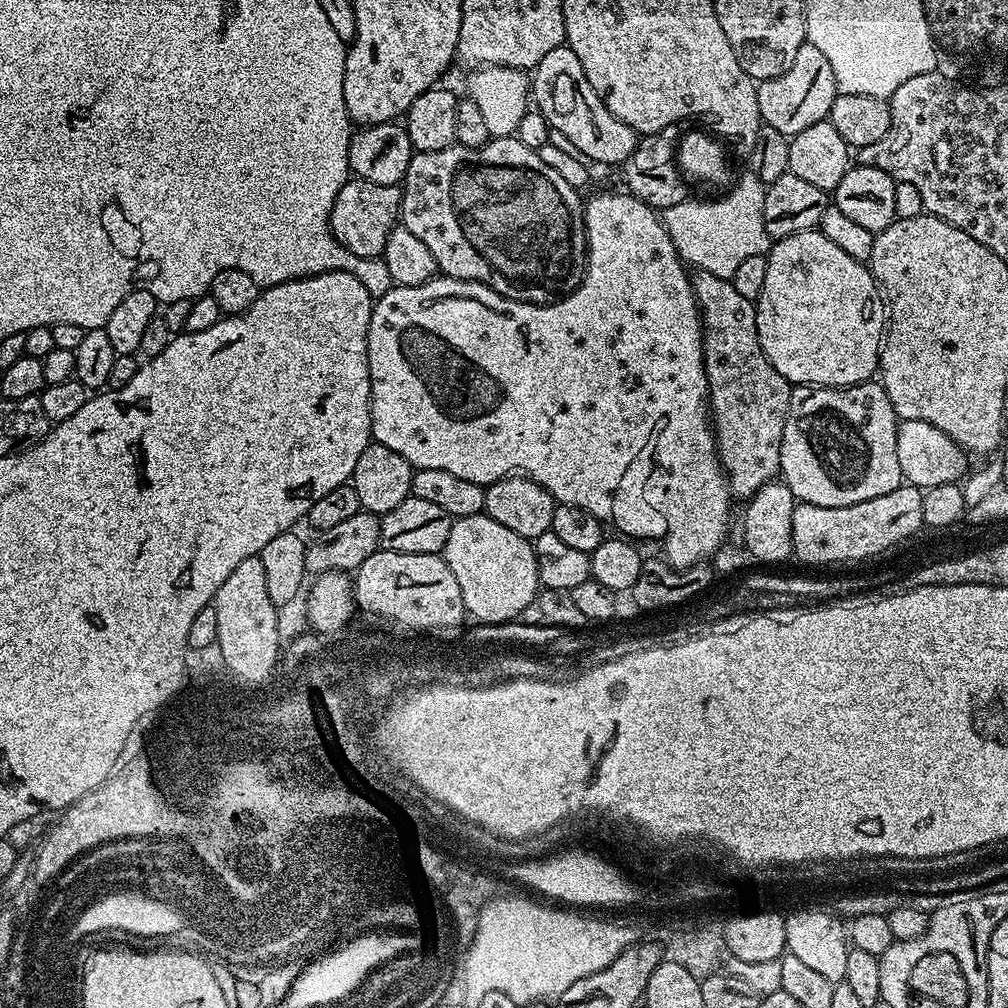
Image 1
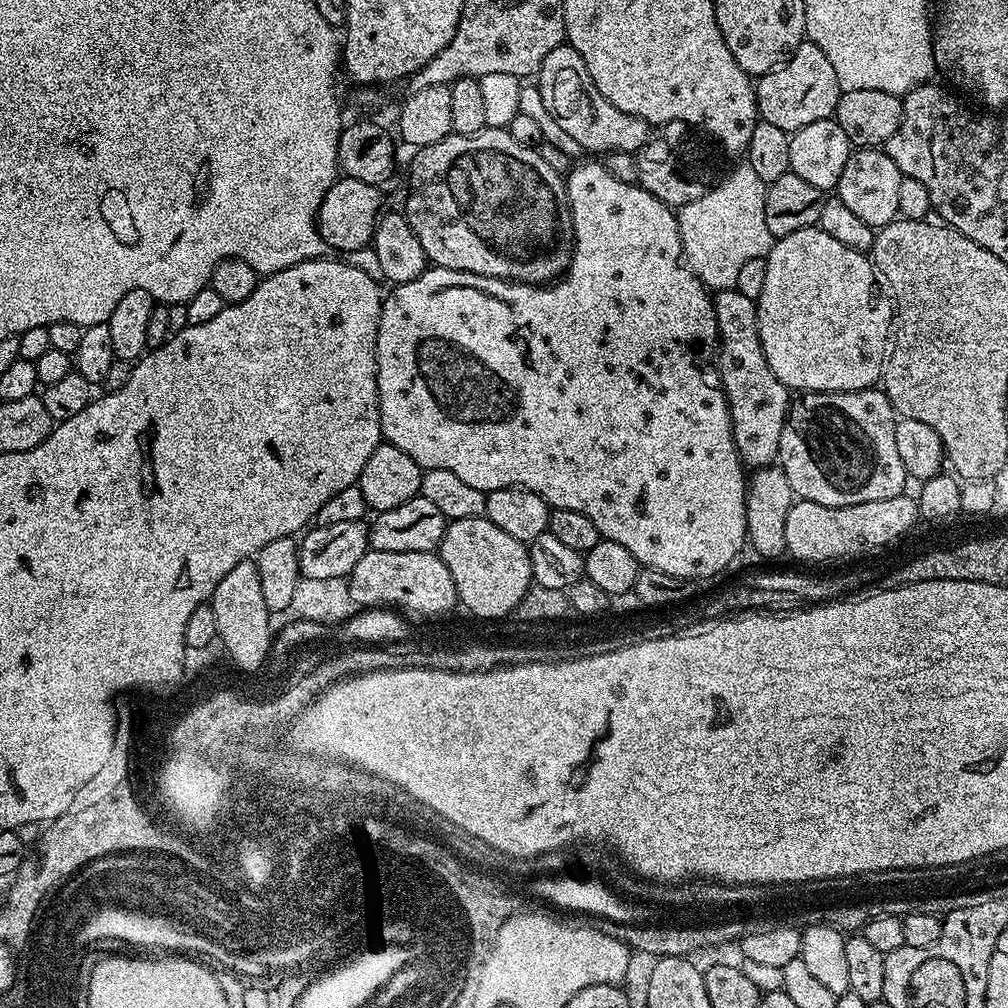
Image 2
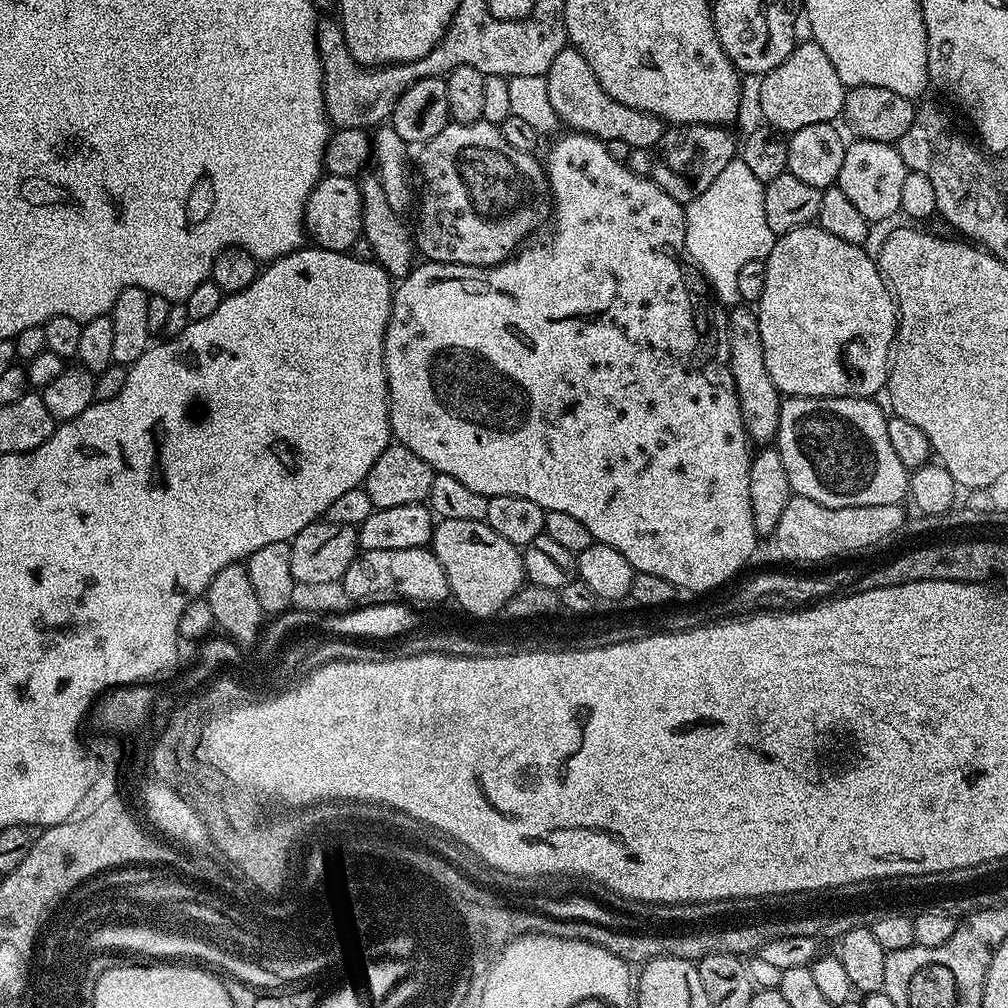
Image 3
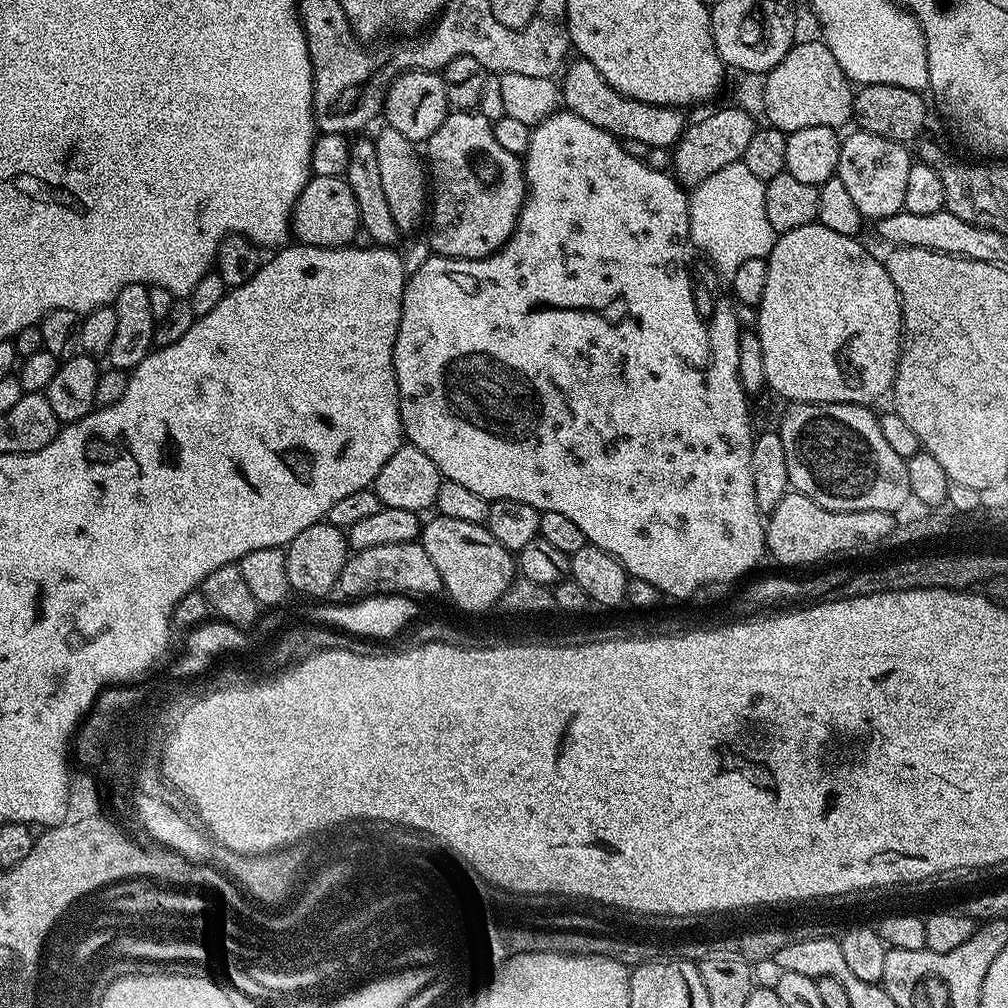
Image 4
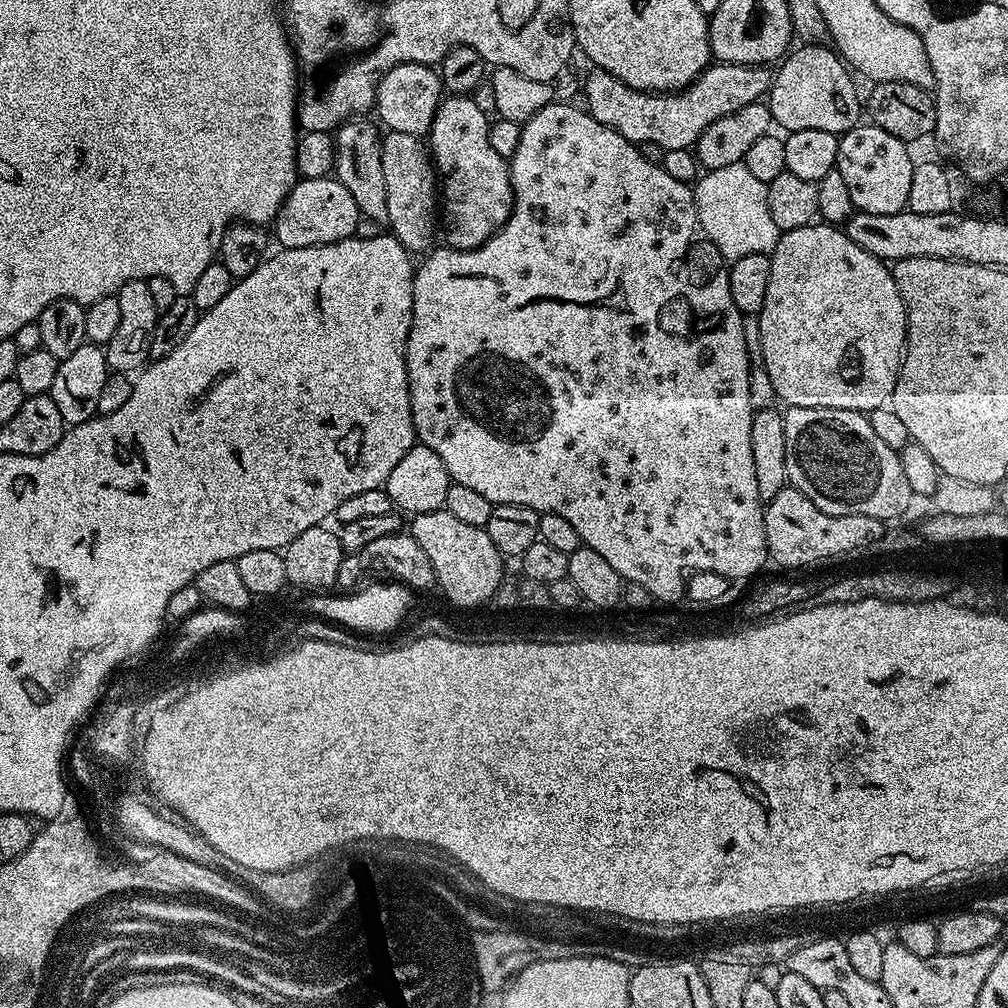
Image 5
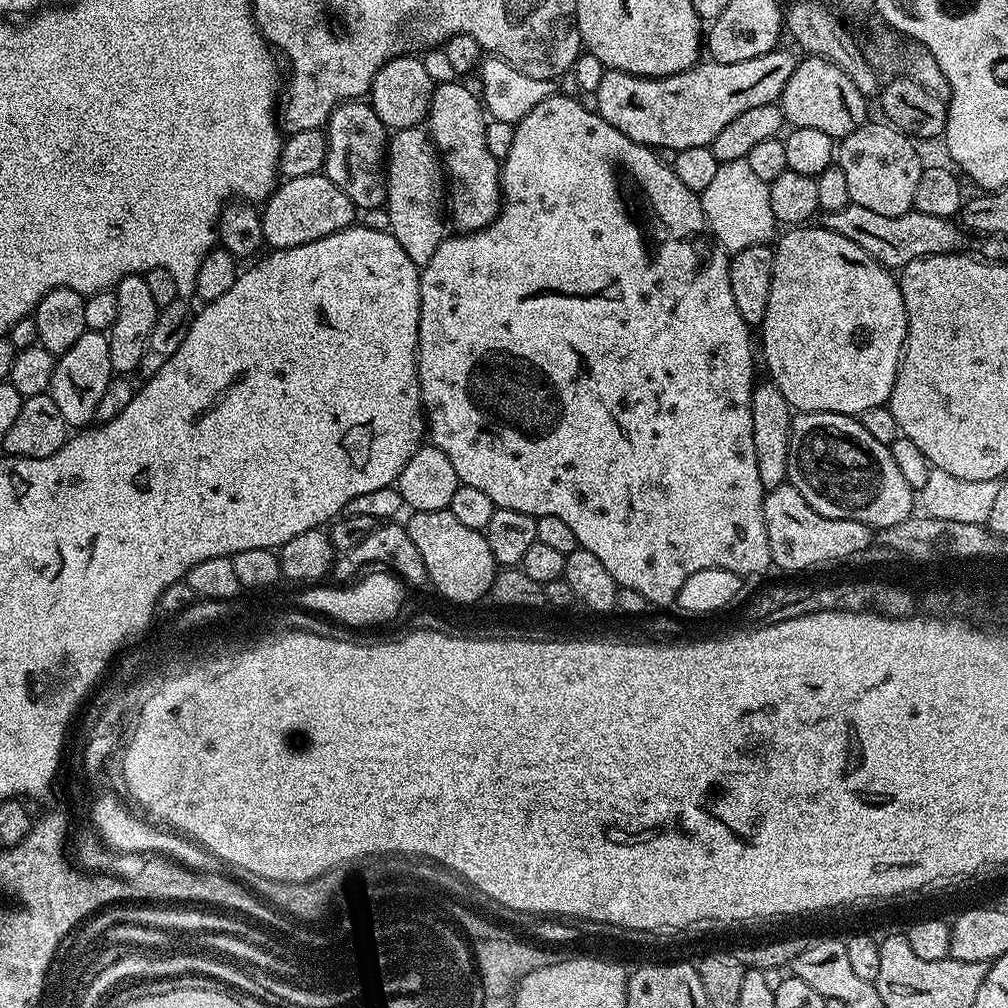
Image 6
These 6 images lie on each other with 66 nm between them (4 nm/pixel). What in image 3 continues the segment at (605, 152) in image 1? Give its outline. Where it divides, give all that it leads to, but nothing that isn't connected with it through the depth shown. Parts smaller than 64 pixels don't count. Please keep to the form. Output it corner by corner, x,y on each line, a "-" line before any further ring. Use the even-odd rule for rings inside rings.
565,46
550,62
547,86
550,89
550,102
558,114
561,125
574,132
585,132
588,136
596,136
599,140
613,142
617,140
628,148
652,148
664,136
665,121
659,116
634,110
630,106
622,106
622,102
614,102
606,90
594,78
594,70
582,58
582,54
571,46

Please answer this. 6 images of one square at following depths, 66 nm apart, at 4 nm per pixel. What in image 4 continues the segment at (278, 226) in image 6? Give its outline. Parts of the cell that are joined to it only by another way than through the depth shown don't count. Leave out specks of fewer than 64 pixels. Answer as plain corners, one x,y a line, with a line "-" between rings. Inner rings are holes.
313,176
302,194
298,194
290,232
299,243
315,248
346,248
361,228
358,202
344,176

